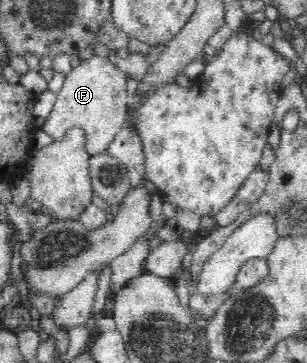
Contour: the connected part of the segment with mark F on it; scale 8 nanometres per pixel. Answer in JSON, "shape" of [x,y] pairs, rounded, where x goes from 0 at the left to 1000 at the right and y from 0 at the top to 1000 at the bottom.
{"shape":[[[306,152],[212,207],[212,226],[140,358],[189,386],[225,353],[264,347],[277,355],[280,410],[296,430],[336,421],[381,366],[420,344],[417,264],[414,215],[397,193],[355,165],[355,154]]]}

